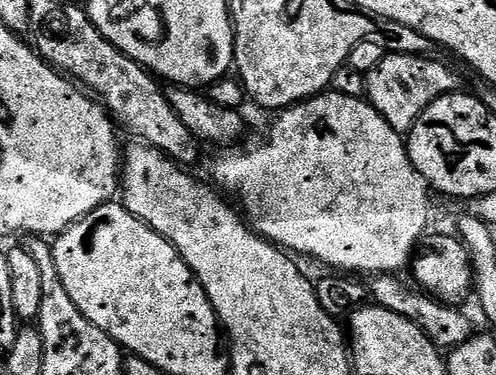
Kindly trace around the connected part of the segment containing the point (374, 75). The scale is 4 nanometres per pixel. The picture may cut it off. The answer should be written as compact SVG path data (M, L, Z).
M386 54L373 72L367 73L368 90L366 99L394 131L407 134L418 122L422 110L438 98L457 91L456 76L440 60L428 56L393 56Z

